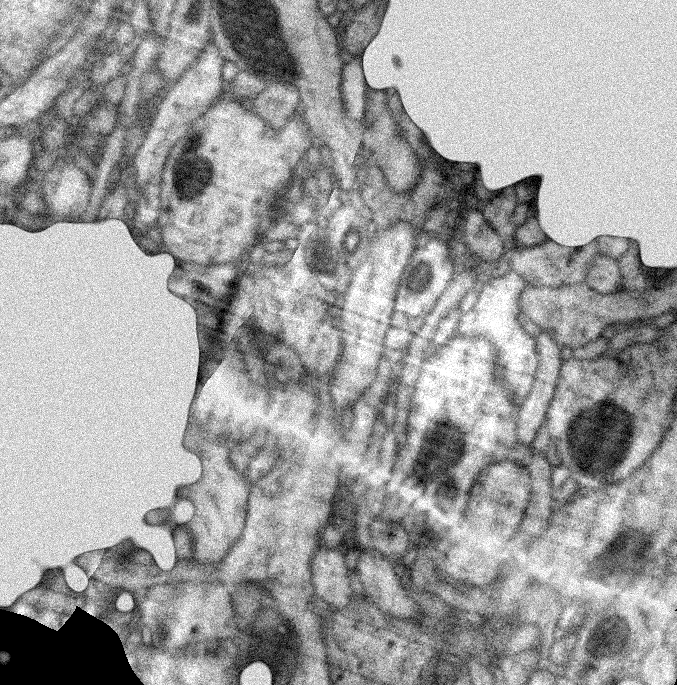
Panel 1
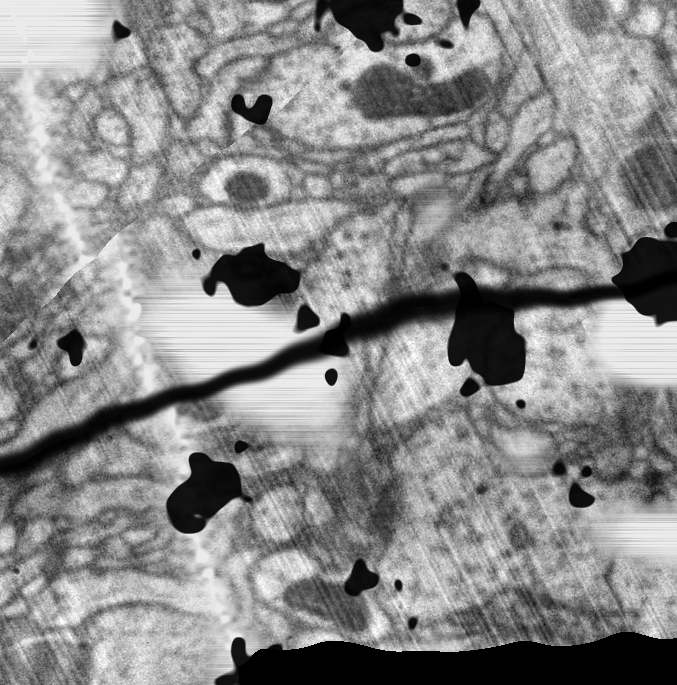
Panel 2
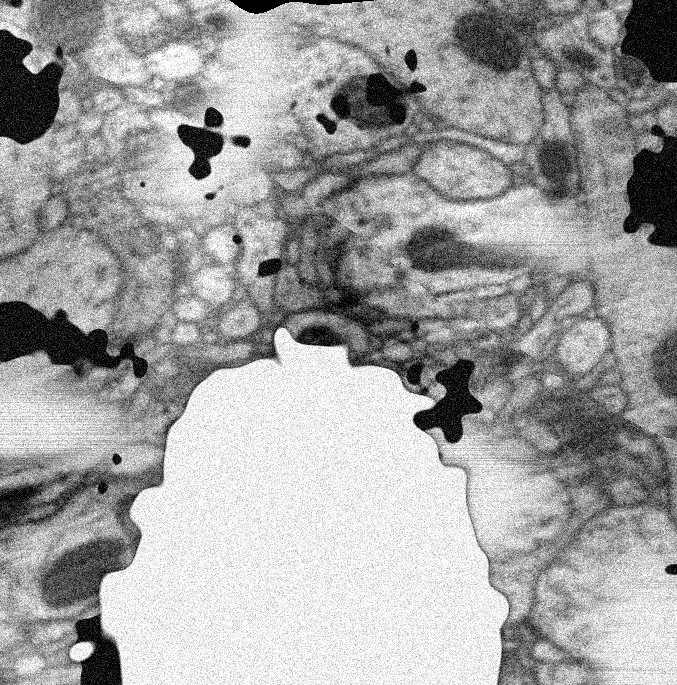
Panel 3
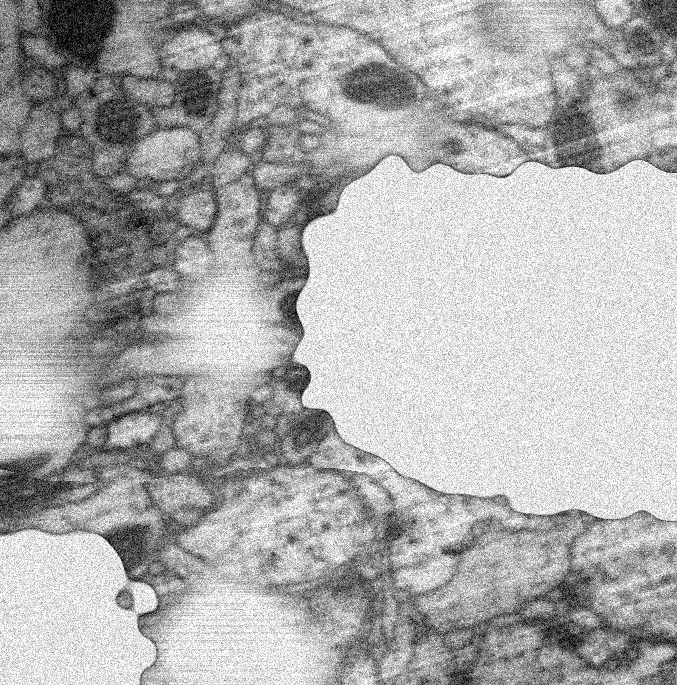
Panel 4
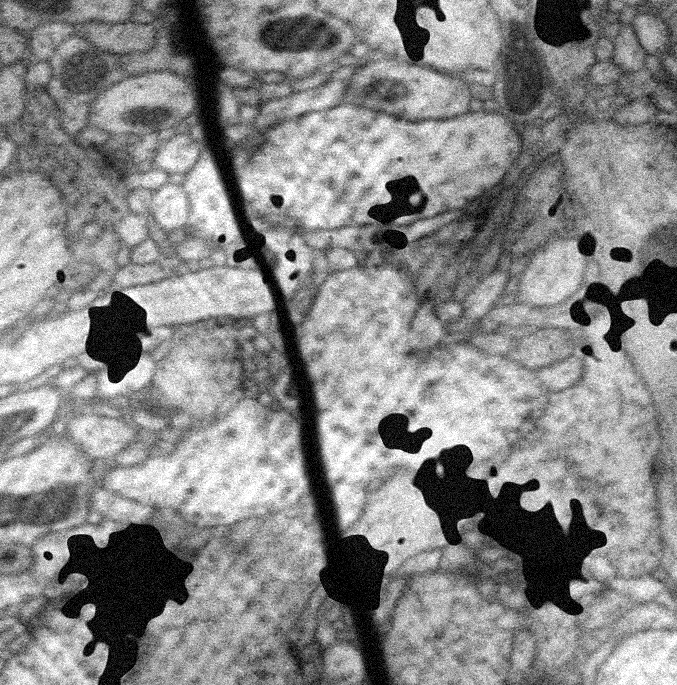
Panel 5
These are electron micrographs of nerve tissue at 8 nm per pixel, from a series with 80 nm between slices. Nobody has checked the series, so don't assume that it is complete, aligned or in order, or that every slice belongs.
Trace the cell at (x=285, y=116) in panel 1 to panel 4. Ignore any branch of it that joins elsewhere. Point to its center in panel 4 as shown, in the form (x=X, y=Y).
(x=168, y=489)

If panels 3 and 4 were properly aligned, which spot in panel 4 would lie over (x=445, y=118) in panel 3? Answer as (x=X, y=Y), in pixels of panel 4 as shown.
(x=461, y=99)

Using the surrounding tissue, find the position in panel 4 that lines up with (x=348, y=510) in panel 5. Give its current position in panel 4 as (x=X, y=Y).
(x=439, y=567)

